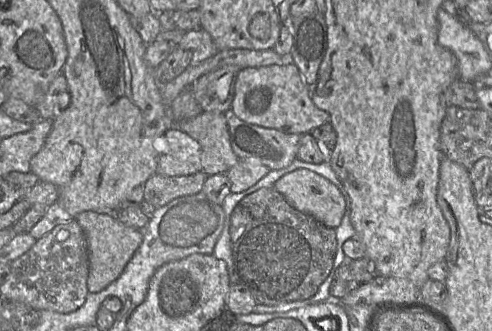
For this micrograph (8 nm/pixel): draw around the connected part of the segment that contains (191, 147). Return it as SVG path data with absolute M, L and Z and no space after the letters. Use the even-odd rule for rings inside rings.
M170 129L164 136L167 145L159 158L158 174L176 177L202 171L202 149L195 139L178 129Z

